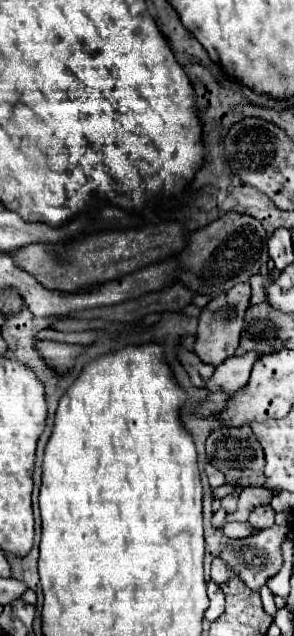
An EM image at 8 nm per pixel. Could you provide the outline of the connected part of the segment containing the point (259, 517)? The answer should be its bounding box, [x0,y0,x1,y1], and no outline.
[253,505,273,527]

